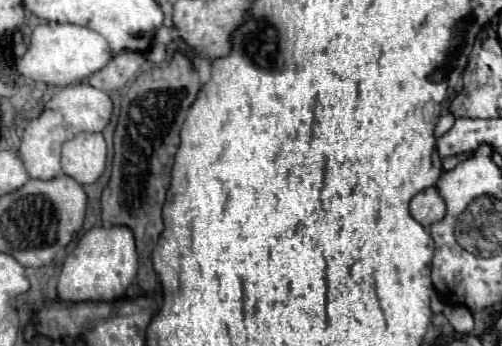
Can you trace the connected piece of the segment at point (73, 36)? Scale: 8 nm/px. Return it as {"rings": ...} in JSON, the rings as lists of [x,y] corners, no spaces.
{"rings":[[[38,24],[30,38],[30,48],[16,60],[16,70],[22,78],[44,82],[48,86],[80,84],[94,72],[102,70],[112,60],[110,46],[98,32],[76,24]]]}

